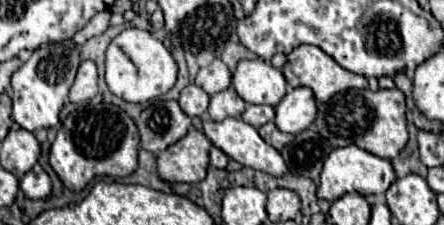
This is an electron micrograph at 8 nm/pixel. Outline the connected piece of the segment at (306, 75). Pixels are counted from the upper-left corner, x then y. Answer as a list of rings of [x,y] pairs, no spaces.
[[[300,45],[300,47],[296,47],[286,57],[286,65],[282,67],[282,73],[284,73],[286,83],[290,87],[310,87],[318,101],[326,101],[332,95],[336,95],[340,91],[346,91],[346,89],[352,89],[352,87],[354,89],[366,89],[368,87],[366,77],[360,77],[356,73],[346,71],[330,55],[326,55],[320,47],[314,47],[314,45]]]

